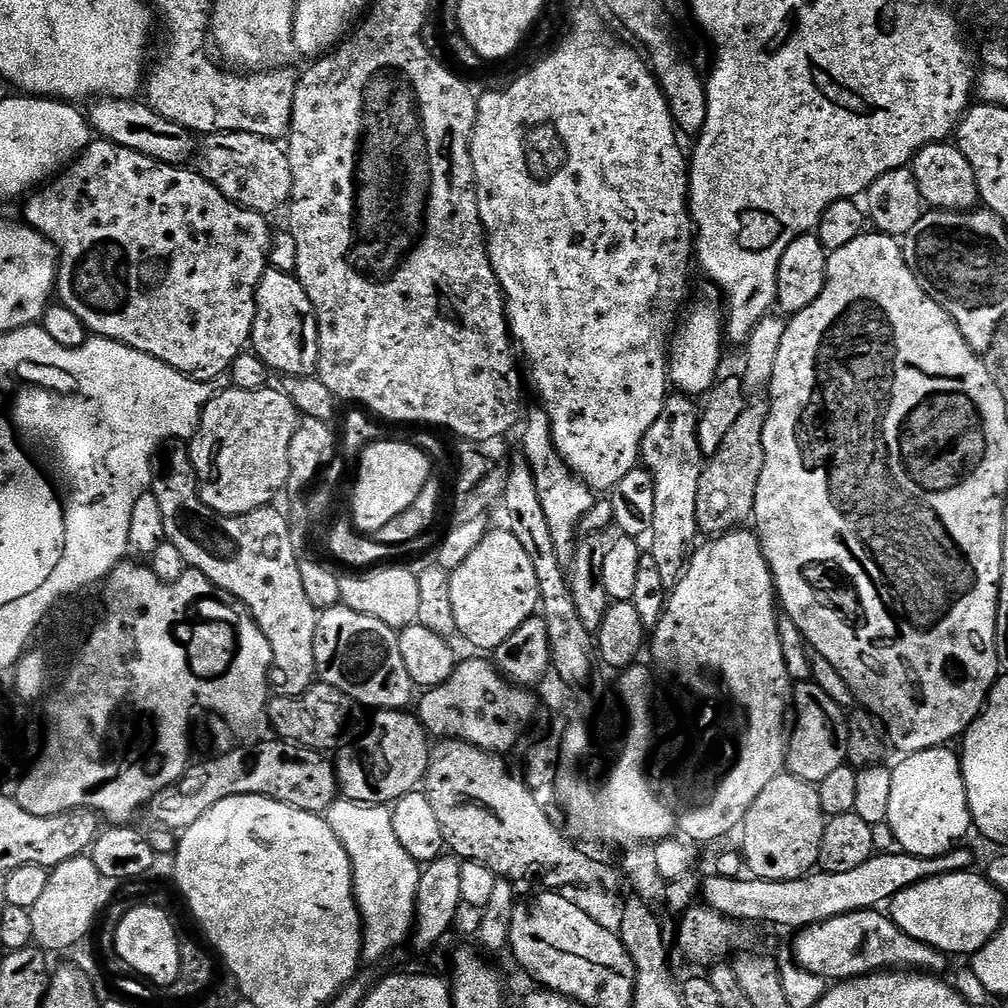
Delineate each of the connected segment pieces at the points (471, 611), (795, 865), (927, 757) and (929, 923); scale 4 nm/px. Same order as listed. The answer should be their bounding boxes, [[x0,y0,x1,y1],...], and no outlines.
[[450,530,542,650],[742,774,826,880],[890,747,973,856],[890,870,1005,957]]

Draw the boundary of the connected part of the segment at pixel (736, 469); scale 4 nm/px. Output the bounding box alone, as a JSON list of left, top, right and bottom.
[699,403,769,534]

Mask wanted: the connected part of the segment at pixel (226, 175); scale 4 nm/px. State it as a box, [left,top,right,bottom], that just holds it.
[202,132,292,214]

